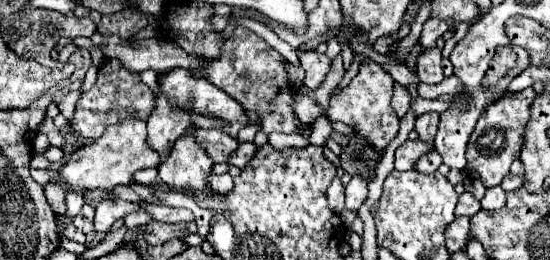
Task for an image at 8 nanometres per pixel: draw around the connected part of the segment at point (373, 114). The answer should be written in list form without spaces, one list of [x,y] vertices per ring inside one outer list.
[[[365,59],[359,65],[359,73],[351,79],[351,83],[331,97],[327,117],[331,121],[343,121],[351,125],[359,133],[359,137],[363,137],[363,141],[367,141],[377,153],[381,153],[399,131],[399,117],[395,117],[395,111],[391,109],[391,97],[393,77],[379,63]]]

